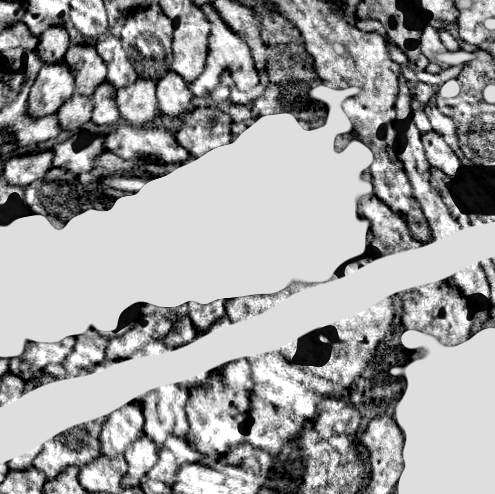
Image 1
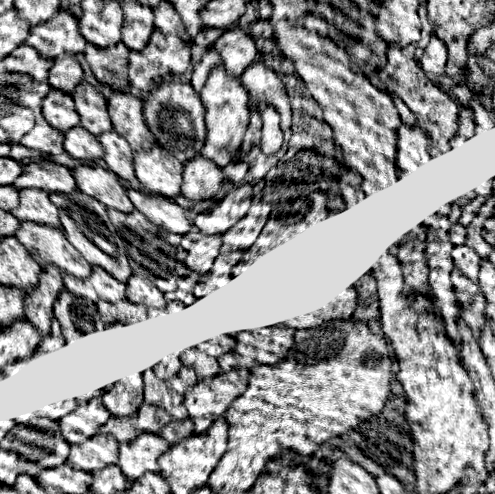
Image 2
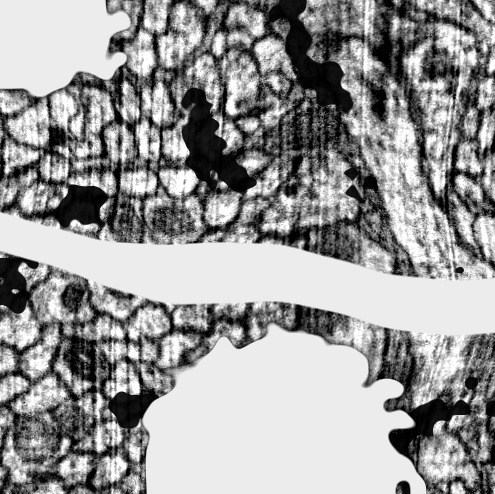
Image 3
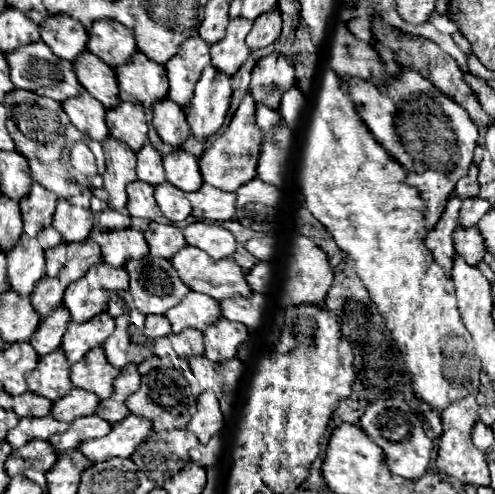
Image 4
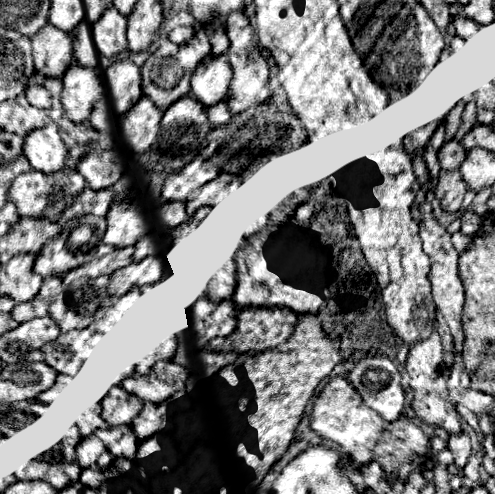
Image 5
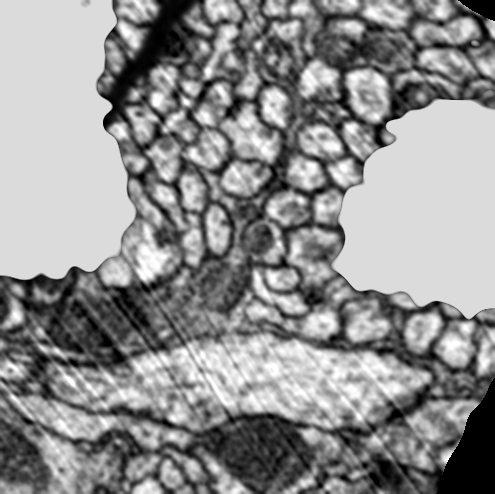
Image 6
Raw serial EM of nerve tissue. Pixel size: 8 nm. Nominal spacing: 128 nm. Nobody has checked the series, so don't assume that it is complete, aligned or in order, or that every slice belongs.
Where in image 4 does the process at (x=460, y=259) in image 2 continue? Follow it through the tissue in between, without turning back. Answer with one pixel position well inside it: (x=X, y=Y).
(x=472, y=211)

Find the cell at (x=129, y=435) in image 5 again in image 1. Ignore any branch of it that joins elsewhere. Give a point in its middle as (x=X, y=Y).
(x=143, y=454)

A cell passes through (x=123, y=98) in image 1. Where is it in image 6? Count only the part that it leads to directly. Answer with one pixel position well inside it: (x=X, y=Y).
(x=287, y=208)

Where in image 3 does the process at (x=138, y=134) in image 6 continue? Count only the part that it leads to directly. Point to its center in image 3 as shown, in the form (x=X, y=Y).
(x=173, y=347)

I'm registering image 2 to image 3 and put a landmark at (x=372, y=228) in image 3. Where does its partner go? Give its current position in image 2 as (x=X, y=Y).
(x=364, y=331)

